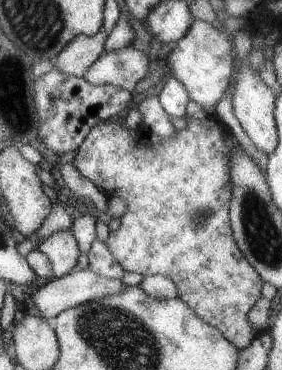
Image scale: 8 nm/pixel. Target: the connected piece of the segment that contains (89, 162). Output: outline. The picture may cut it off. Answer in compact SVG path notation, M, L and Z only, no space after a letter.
M208 113L203 119L186 118L188 124L183 129L164 138L142 125L136 129L127 128L124 116L98 123L69 159L78 172L97 187L110 189L105 193L108 198L120 197L126 202L120 224L109 232L106 242L116 262L125 271L137 272L144 277L160 273L171 278L178 286L177 296L241 351L256 335L248 313L261 297L265 282L236 246L228 220L231 201L229 153L239 140L216 113Z

